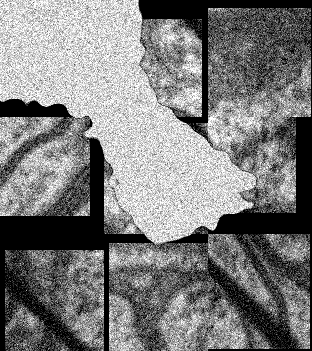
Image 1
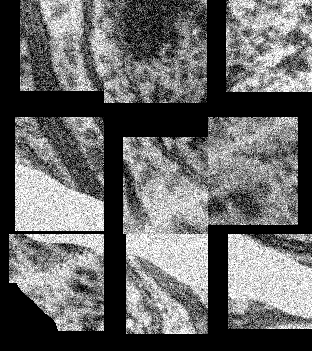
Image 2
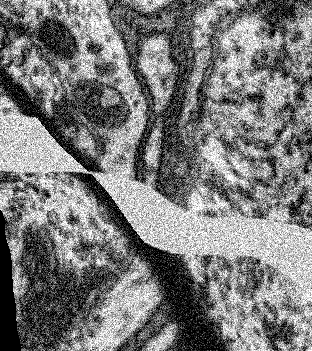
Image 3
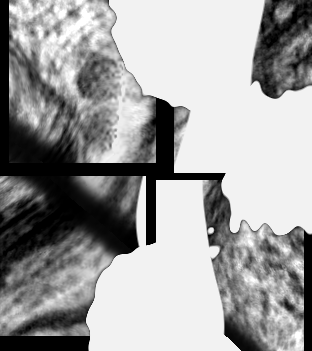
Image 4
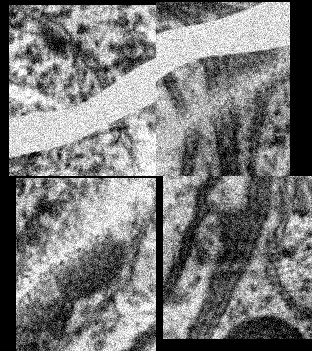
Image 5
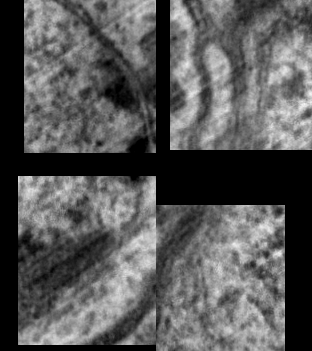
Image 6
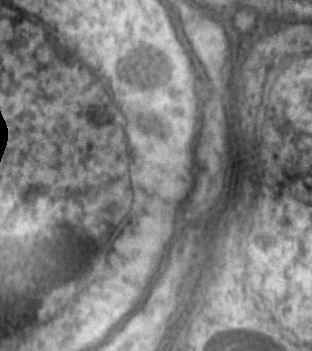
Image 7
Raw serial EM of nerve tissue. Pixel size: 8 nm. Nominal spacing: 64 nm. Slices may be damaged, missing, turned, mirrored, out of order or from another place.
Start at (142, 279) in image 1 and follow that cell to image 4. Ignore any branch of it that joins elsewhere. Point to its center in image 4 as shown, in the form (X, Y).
(284, 11)

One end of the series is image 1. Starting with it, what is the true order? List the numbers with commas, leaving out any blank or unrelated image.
1, 2, 5, 7, 4, 6, 3

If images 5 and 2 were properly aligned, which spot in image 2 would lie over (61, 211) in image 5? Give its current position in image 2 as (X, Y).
(230, 48)

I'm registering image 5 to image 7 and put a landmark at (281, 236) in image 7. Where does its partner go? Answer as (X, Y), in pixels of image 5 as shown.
(303, 246)

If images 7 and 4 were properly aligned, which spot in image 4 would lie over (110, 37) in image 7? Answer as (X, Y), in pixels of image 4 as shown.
(67, 49)

